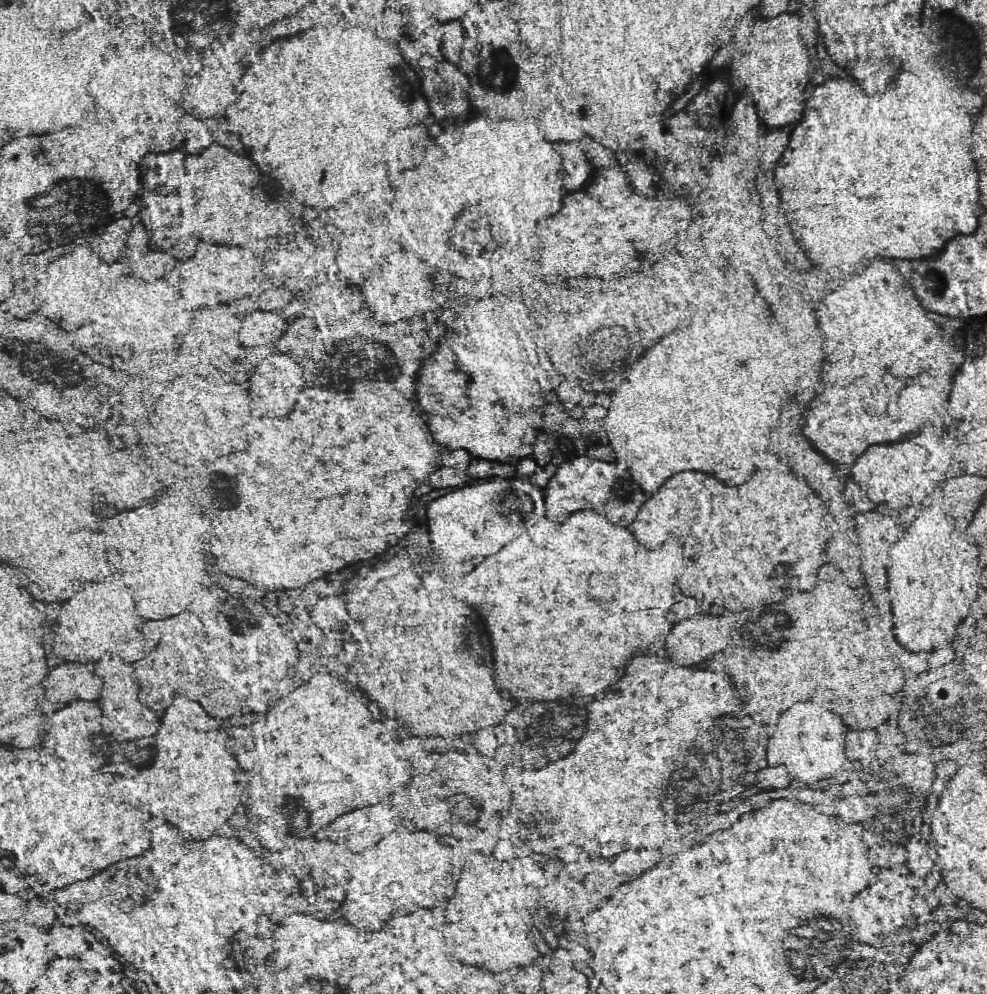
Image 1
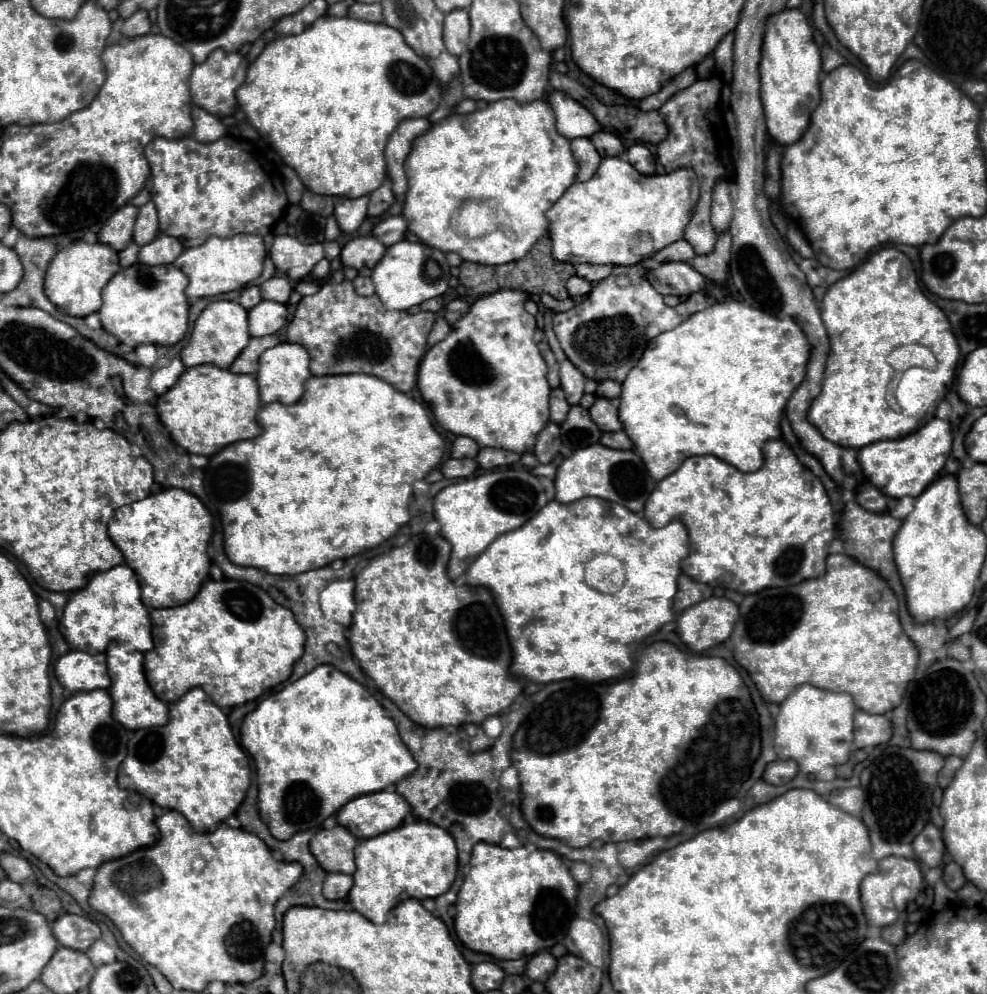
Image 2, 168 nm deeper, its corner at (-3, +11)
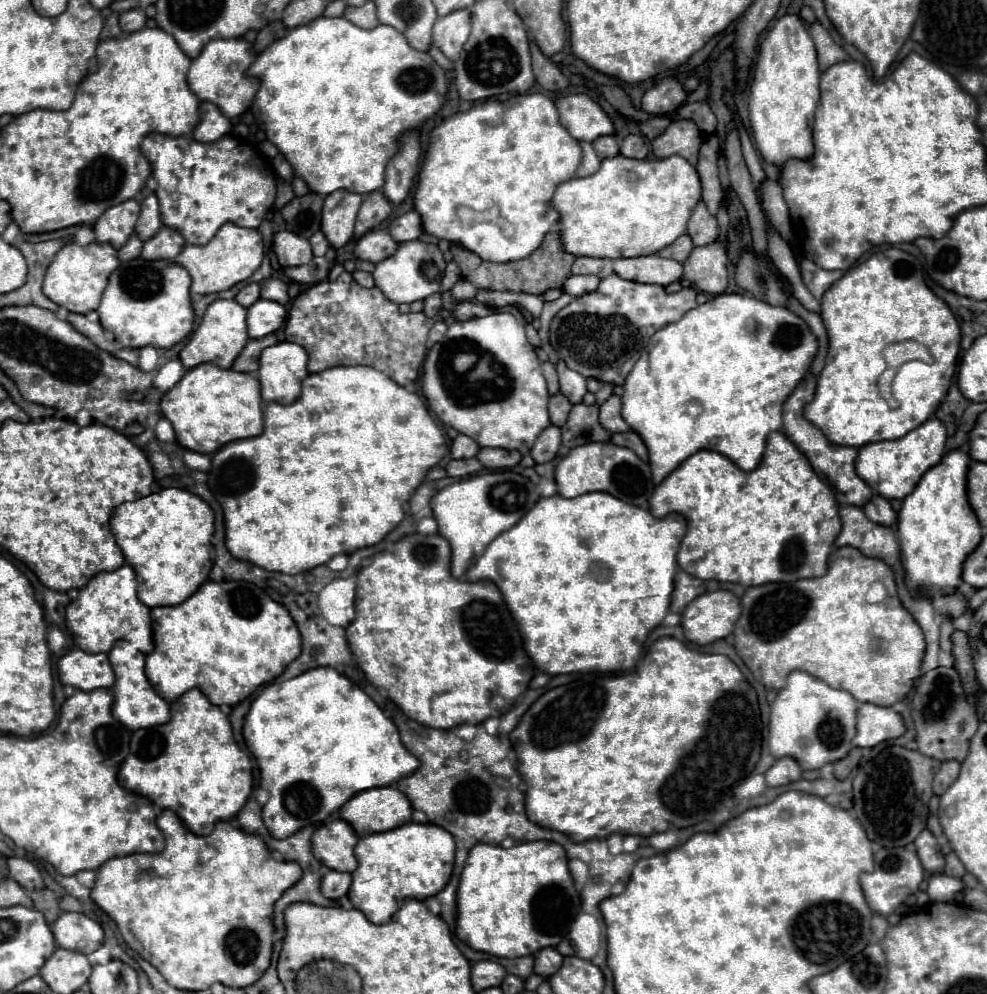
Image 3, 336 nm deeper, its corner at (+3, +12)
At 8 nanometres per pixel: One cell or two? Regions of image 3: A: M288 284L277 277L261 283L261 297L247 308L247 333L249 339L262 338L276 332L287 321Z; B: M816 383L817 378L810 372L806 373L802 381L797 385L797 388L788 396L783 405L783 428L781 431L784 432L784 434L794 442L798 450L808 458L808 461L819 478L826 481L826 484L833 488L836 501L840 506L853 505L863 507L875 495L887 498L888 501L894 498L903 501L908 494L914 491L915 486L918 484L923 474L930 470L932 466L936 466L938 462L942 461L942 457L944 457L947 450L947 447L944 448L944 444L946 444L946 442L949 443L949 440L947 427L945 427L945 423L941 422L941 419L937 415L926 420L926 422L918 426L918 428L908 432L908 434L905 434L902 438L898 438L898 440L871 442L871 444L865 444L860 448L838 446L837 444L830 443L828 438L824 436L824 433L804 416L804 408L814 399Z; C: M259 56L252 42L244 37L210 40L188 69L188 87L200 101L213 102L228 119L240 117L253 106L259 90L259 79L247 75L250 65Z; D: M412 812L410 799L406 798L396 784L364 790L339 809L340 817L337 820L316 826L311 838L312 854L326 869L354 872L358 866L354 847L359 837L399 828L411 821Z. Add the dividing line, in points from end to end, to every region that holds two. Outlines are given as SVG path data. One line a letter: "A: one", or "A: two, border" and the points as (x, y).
A: two, border (261, 298), (278, 301), (287, 306)
B: two, border (859, 448), (854, 459), (855, 472), (875, 494)
C: one
D: two, border (339, 818), (342, 818), (359, 836)

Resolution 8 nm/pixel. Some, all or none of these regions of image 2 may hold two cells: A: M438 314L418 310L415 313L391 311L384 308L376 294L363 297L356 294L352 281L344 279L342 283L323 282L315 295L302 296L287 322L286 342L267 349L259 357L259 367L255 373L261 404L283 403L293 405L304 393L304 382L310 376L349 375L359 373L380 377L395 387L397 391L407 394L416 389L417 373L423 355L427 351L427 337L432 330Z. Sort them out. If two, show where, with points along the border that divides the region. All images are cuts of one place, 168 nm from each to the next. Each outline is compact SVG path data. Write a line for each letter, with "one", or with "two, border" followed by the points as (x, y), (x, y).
A: two, border (286, 342), (299, 344), (305, 350), (308, 355), (308, 367), (311, 375)

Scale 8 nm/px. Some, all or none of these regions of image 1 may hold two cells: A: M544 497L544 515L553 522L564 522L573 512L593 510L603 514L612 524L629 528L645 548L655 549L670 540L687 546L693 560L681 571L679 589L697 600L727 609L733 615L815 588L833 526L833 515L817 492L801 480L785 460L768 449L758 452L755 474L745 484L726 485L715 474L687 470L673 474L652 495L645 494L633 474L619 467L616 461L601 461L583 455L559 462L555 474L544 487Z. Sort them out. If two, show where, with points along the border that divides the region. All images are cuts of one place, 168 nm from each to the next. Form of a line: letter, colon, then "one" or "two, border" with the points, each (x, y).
A: two, border (648, 495), (638, 514), (629, 524), (629, 527)

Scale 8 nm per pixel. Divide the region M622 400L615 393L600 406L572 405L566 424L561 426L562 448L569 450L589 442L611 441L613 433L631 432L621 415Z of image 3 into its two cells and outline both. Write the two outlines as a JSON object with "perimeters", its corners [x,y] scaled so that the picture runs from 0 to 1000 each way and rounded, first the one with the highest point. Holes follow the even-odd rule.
{"perimeters":[[[[623,395],[607,408],[607,423],[610,429],[620,436],[639,435],[640,430],[629,418],[630,402]]],[[[580,407],[573,427],[568,429],[569,451],[576,453],[597,445],[619,444],[621,436],[607,423],[607,408]]]]}

